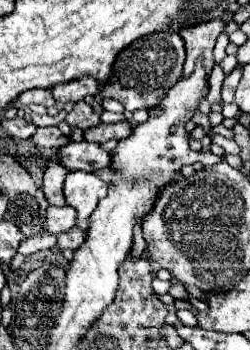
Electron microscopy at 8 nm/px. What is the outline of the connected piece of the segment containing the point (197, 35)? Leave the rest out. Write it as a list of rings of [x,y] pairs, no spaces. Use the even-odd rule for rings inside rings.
[[[217,18],[217,20],[197,24],[197,26],[187,26],[179,32],[179,36],[185,42],[185,50],[187,50],[183,74],[189,74],[189,70],[193,70],[197,58],[205,60],[205,70],[213,68],[213,64],[215,64],[213,46],[215,46],[217,36],[223,32],[223,28],[225,28],[225,22],[221,18]]]

